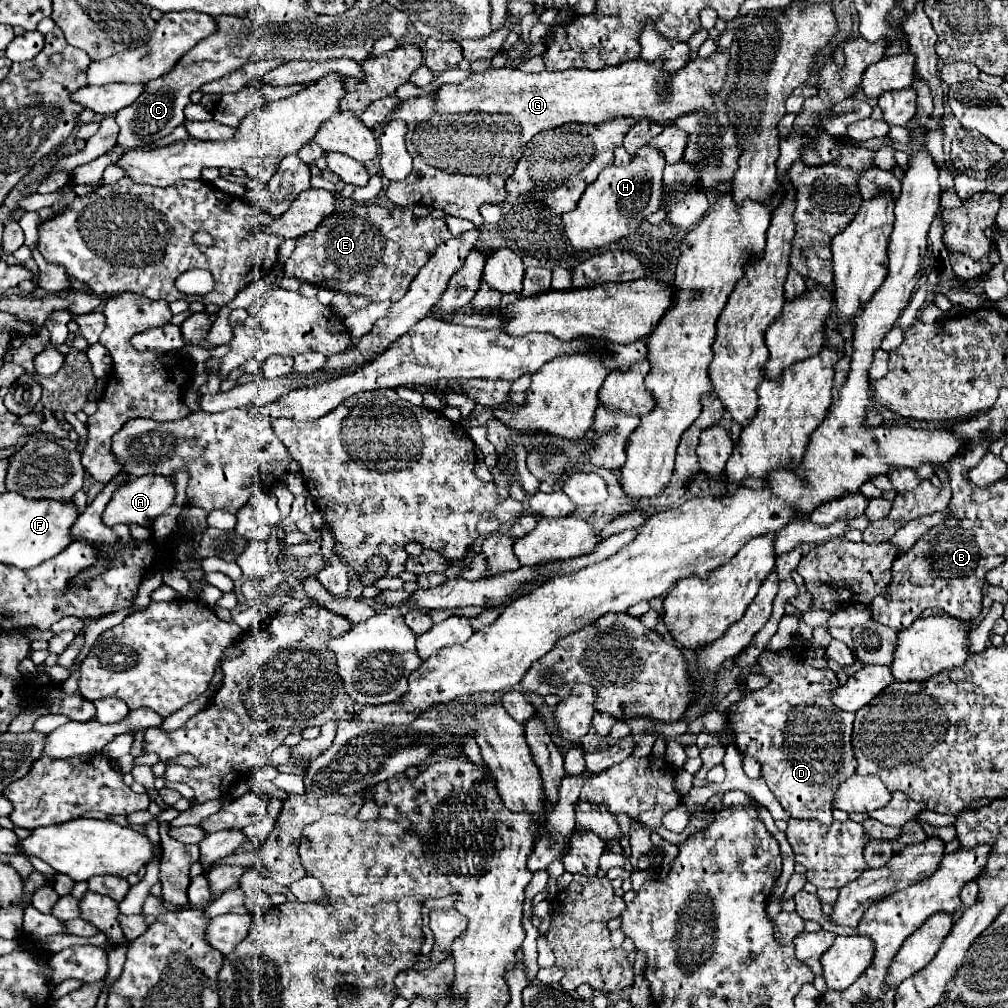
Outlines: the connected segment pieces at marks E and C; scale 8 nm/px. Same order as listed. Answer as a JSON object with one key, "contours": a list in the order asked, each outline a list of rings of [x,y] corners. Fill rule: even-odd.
{"contours":[[[[371,203],[355,205],[347,211],[337,209],[337,213],[323,219],[315,231],[297,239],[297,247],[287,259],[283,275],[339,293],[365,295],[371,301],[399,301],[399,297],[407,293],[415,273],[429,261],[437,245],[449,237],[453,235],[445,219],[431,215],[415,217],[411,209],[387,209]],[[387,241],[393,241],[393,245],[387,247],[389,251],[375,251],[385,247]]],[[[379,5],[369,9],[367,13],[359,13],[357,7],[351,7],[349,11],[345,11],[343,15],[321,15],[315,23],[287,23],[287,25],[267,25],[267,27],[251,27],[251,21],[247,17],[217,17],[217,33],[213,33],[211,37],[199,41],[187,55],[181,57],[181,61],[175,65],[175,69],[155,81],[147,83],[145,93],[129,107],[117,111],[115,119],[121,127],[119,133],[119,141],[117,145],[127,147],[127,149],[135,149],[143,143],[151,143],[155,139],[161,139],[165,135],[169,135],[177,125],[181,125],[185,121],[183,109],[189,103],[189,95],[193,91],[197,91],[201,85],[215,81],[219,77],[225,77],[227,73],[231,73],[233,69],[239,69],[239,65],[257,61],[257,59],[281,59],[281,61],[327,61],[327,59],[337,59],[337,57],[349,57],[357,63],[365,61],[373,49],[373,43],[383,37],[383,35],[393,35],[395,39],[401,39],[407,35],[407,25],[409,25],[409,17],[403,11],[397,11],[391,5]]]]}

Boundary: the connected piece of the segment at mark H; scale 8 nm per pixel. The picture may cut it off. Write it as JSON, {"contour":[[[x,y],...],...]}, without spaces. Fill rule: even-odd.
{"contour":[[[643,145],[627,167],[609,165],[603,169],[599,177],[585,189],[577,207],[569,213],[563,213],[563,225],[571,245],[575,249],[593,249],[611,245],[621,237],[635,233],[645,217],[661,207],[663,167],[663,153],[651,145]]]}

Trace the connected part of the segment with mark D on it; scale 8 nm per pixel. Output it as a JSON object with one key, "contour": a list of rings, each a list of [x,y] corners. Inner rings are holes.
{"contour":[[[793,639],[791,647],[781,653],[763,651],[759,657],[759,665],[763,675],[771,677],[771,683],[759,691],[747,693],[741,701],[729,707],[729,729],[735,737],[735,745],[743,755],[753,755],[763,765],[763,779],[767,787],[773,791],[783,809],[795,819],[817,819],[823,825],[833,821],[831,817],[831,797],[835,797],[835,789],[847,777],[855,773],[855,753],[851,749],[851,733],[855,713],[845,713],[835,709],[831,701],[831,693],[839,687],[837,675],[831,669],[815,669],[803,665],[803,643]]]}

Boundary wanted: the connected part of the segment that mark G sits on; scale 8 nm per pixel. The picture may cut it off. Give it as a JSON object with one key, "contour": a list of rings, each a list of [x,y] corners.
{"contour":[[[715,51],[709,57],[689,59],[683,69],[671,73],[663,87],[667,89],[665,97],[659,97],[659,81],[665,75],[663,61],[645,61],[635,59],[623,65],[605,67],[599,71],[591,69],[565,69],[565,71],[541,71],[541,73],[523,73],[519,69],[487,69],[483,73],[469,73],[467,79],[459,83],[445,83],[431,95],[419,95],[405,99],[395,111],[395,119],[403,119],[409,127],[407,131],[407,151],[413,157],[413,171],[407,179],[389,183],[387,199],[399,207],[425,205],[441,209],[447,215],[467,219],[473,225],[483,225],[479,207],[483,203],[503,203],[507,197],[505,183],[515,171],[519,157],[523,155],[525,145],[541,131],[555,129],[567,123],[587,123],[601,125],[619,117],[633,119],[651,119],[661,125],[671,125],[675,119],[695,113],[709,111],[715,113],[713,95],[717,95],[725,83],[729,71],[731,55],[727,51]]]}

